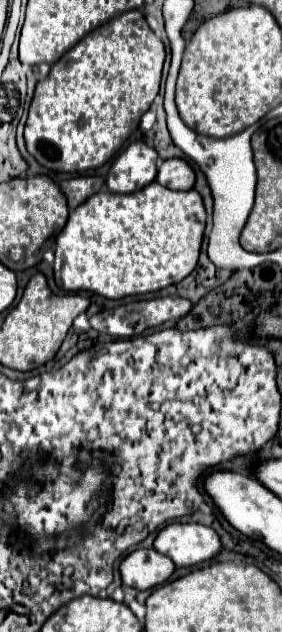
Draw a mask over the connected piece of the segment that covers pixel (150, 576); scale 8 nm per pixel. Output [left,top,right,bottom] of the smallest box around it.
[121,549,175,591]

